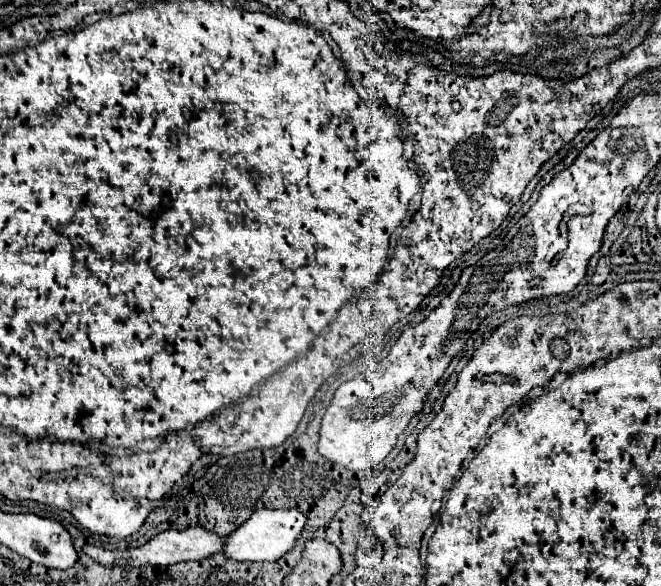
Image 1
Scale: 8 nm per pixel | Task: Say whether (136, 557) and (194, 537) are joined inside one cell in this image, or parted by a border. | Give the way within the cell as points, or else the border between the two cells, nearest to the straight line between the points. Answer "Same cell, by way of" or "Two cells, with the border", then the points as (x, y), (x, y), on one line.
Same cell, by way of (165, 544)

